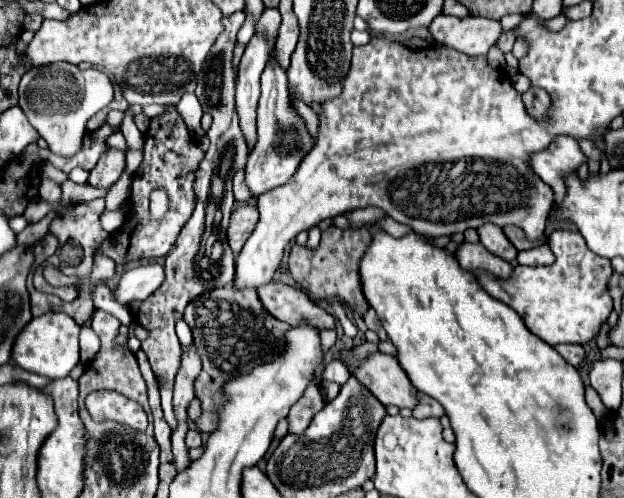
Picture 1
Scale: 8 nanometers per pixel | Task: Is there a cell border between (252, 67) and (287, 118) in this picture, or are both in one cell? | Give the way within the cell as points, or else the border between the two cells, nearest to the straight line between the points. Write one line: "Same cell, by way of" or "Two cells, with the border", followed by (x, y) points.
Two cells, with the border (250, 151), (258, 142), (257, 108), (260, 98), (260, 77), (265, 66), (268, 64), (271, 46)

